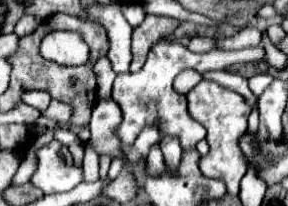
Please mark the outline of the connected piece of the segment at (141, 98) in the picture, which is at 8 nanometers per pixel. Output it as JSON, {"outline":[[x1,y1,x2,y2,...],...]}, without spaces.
{"outline":[[158,41,150,53,148,59,144,63,144,67,138,73,128,73,128,75,118,75,114,81,114,89,112,89,112,97,114,101,120,105,122,113,124,113,124,121,118,127,118,137,122,141,122,145,132,145,138,137,138,133,142,131,144,125,152,125,154,119,158,117,162,121,162,129,166,135,178,135,180,143,184,149,196,147,196,143,200,139,206,137,206,129,194,121,188,115,186,109,186,97,176,93,172,83,176,79,176,75,184,69,194,69,199,73,208,71,216,71,216,69,226,69,228,65,234,63,248,63,254,59,262,59,266,55,264,51,264,43,250,47,250,49,238,49,238,51,208,51,208,53,192,53,188,51,184,45,180,45,178,41]]}

